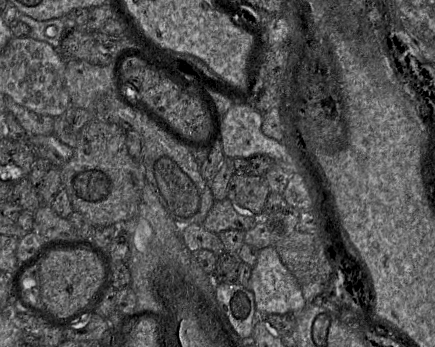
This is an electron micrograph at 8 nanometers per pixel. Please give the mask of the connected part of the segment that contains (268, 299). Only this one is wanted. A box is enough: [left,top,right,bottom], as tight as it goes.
[248,245,307,317]

